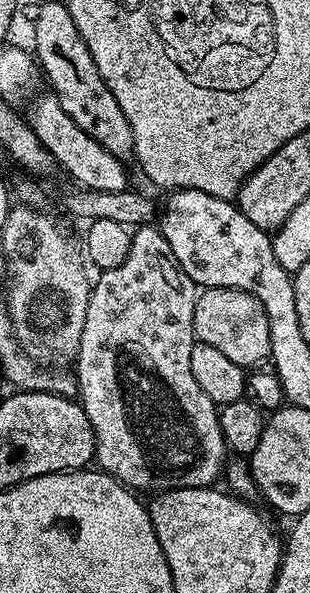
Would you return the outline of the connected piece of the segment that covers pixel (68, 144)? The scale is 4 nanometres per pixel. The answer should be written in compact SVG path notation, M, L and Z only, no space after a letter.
M52 93L38 94L36 98L28 104L27 122L29 128L39 137L43 149L51 153L54 164L58 168L62 167L71 178L73 183L82 188L91 190L101 190L103 193L115 193L124 191L130 186L129 175L125 172L126 164L122 160L116 159L108 149L99 145L67 113L63 113L63 105L59 105L56 95Z

